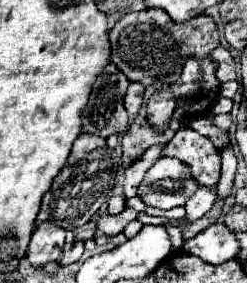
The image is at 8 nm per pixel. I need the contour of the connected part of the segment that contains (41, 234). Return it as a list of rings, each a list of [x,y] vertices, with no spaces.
[[[41,223],[31,235],[27,261],[33,267],[43,267],[49,261],[59,261],[63,245],[65,245],[65,229],[53,223]]]

